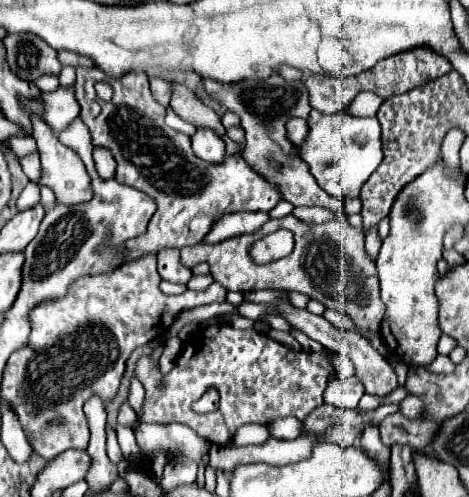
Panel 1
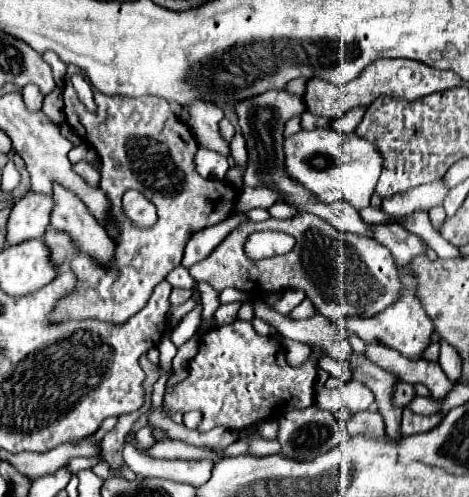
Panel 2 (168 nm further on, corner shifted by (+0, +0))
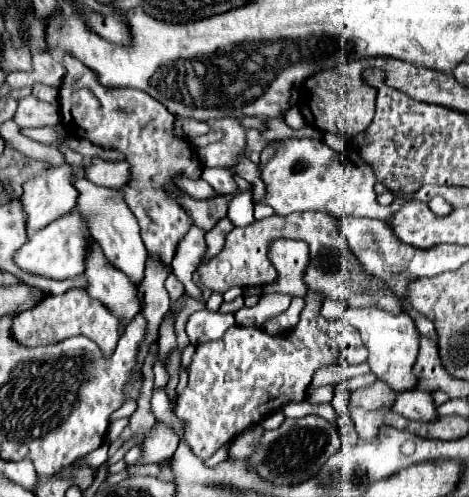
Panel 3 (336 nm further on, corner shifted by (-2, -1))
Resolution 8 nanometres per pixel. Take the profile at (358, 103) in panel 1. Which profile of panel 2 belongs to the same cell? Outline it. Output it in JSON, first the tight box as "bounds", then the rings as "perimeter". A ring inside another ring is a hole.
{"bounds":[331,106,367,132],"perimeter":[[[367,106],[353,108],[347,116],[339,118],[339,120],[333,120],[331,128],[335,128],[337,132],[353,132],[359,126],[359,120],[365,116],[365,110],[367,110]]]}

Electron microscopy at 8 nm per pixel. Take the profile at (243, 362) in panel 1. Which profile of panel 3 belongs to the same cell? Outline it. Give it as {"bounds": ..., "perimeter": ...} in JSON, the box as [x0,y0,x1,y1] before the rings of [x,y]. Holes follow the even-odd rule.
{"bounds":[175,291,367,461],"perimeter":[[[309,291],[299,323],[287,335],[269,335],[259,327],[233,325],[221,339],[197,345],[187,369],[187,387],[177,397],[175,415],[185,423],[183,439],[199,459],[207,461],[219,447],[257,425],[265,415],[287,403],[303,401],[317,369],[367,361],[367,349],[357,329],[321,315],[323,299],[321,293]]]}

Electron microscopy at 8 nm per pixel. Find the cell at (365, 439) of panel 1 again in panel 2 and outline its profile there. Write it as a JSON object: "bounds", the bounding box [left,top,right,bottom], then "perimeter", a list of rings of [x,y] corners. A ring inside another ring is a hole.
{"bounds":[391,380,415,408],"perimeter":[[[397,380],[397,382],[395,382],[395,386],[393,386],[393,396],[391,396],[391,400],[393,400],[395,406],[405,408],[405,406],[411,402],[413,396],[415,396],[415,390],[413,390],[411,384],[407,384],[407,382],[403,382],[403,380]]]}

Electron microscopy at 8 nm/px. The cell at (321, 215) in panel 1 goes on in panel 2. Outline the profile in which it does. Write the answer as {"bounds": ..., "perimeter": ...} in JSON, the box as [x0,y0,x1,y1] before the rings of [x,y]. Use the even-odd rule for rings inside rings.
{"bounds":[269,202,297,218],"perimeter":[[[285,202],[273,204],[273,206],[269,208],[269,212],[271,212],[271,216],[275,216],[275,218],[293,218],[293,216],[297,214],[295,206],[291,206],[291,204],[285,204]]]}

